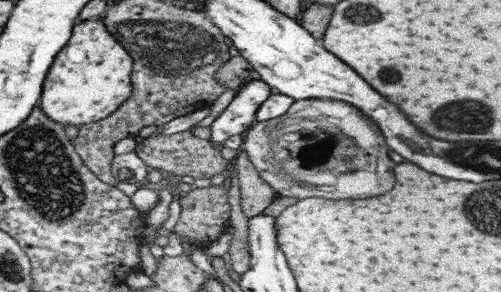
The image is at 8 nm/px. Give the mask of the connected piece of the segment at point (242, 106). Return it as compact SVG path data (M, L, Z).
M247 79L226 109L209 125L209 142L222 144L230 136L242 135L255 123L257 109L270 94L272 90L260 79Z

